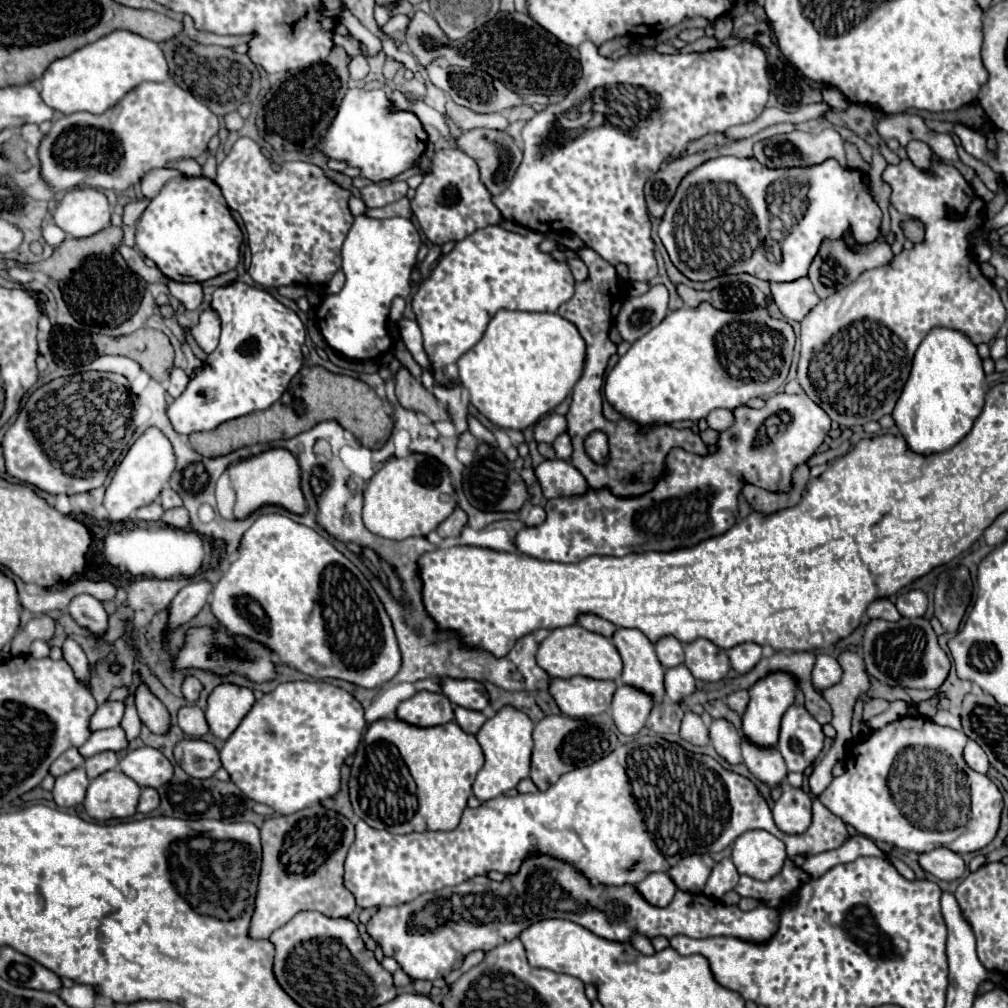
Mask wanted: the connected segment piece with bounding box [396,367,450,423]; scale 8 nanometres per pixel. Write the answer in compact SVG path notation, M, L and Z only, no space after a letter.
M400 369L396 375L396 397L404 409L424 413L432 423L450 421L446 407L438 405L436 397L428 393L418 379L414 379L408 369Z

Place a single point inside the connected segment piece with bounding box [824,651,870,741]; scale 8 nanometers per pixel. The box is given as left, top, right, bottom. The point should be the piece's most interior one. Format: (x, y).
(855, 682)

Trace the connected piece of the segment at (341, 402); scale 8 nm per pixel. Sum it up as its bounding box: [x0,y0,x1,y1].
[190,367,394,457]

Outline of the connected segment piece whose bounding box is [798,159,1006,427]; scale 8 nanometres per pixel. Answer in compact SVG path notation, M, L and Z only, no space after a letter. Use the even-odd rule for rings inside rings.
M908 159L898 165L888 165L888 169L884 171L884 181L888 181L892 187L892 207L896 207L904 215L918 217L926 225L924 243L916 245L912 251L902 251L900 255L896 255L892 265L870 269L852 285L844 287L828 299L822 299L820 305L816 305L812 313L802 321L798 383L804 393L814 403L818 403L838 425L864 425L868 421L878 421L894 411L894 405L902 393L902 385L910 375L912 357L920 341L930 333L932 327L956 329L964 333L974 345L980 345L992 343L994 335L1006 319L1006 311L998 291L982 275L978 263L968 253L968 235L982 223L984 201L976 197L970 183L964 181L958 169L934 159L930 171L934 171L934 177L924 175L924 171L914 167ZM950 213L960 213L962 219L950 221Z

